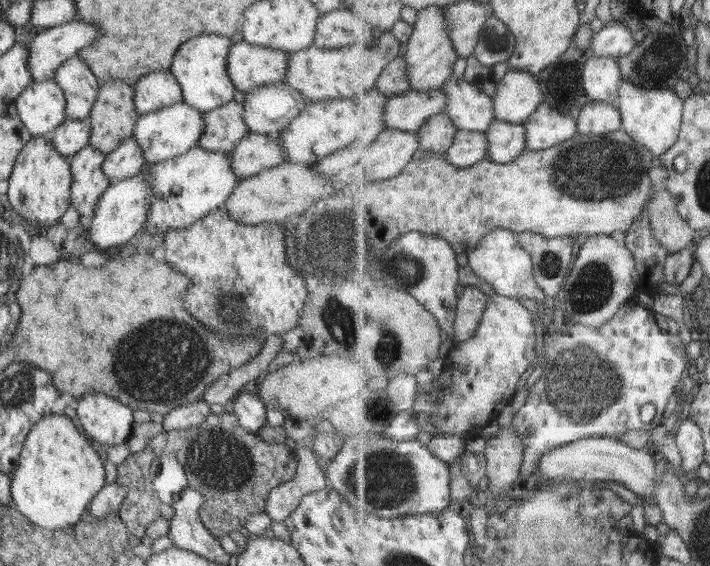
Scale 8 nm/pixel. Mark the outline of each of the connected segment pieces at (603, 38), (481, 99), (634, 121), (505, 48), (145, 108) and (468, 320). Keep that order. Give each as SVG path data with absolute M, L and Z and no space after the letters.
M612 22L595 33L588 56L593 53L598 56L623 57L634 51L637 46L639 42L636 42L634 32L629 26L623 25L622 22Z
M454 76L444 88L448 91L448 98L450 98L448 99L448 106L450 106L448 113L454 118L454 122L460 126L460 129L482 132L492 129L492 123L498 118L496 100L493 96L469 82L466 76L462 78Z
M625 78L620 92L621 110L625 130L636 140L648 146L659 158L669 152L681 140L686 116L686 98L670 88L647 88L633 84Z
M494 15L489 18L475 55L489 65L508 63L518 51L518 41L518 36L512 32L510 26Z
M162 69L132 82L134 104L140 115L182 101L182 90L169 71Z
M480 286L466 288L458 305L458 339L468 341L478 334L489 304L490 296Z

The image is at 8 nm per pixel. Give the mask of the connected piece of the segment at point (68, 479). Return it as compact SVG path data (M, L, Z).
M50 413L40 419L26 436L18 469L14 478L11 478L12 504L28 520L44 529L70 528L82 518L84 513L88 512L89 503L106 485L104 478L104 464L90 442L80 434L74 422L66 414Z

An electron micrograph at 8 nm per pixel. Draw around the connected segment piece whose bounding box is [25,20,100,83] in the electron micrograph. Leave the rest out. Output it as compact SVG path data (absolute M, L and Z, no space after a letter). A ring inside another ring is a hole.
M74 20L31 34L25 43L28 46L28 70L30 70L33 82L53 80L58 67L78 54L80 49L84 49L84 47L96 41L98 35L100 35L98 28L87 23L82 23L80 20Z

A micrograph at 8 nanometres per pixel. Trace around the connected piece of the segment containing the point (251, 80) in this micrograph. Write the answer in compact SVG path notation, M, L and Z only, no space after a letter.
M246 41L232 44L228 60L228 77L235 90L246 93L258 86L278 82L288 69L288 52L252 46Z

